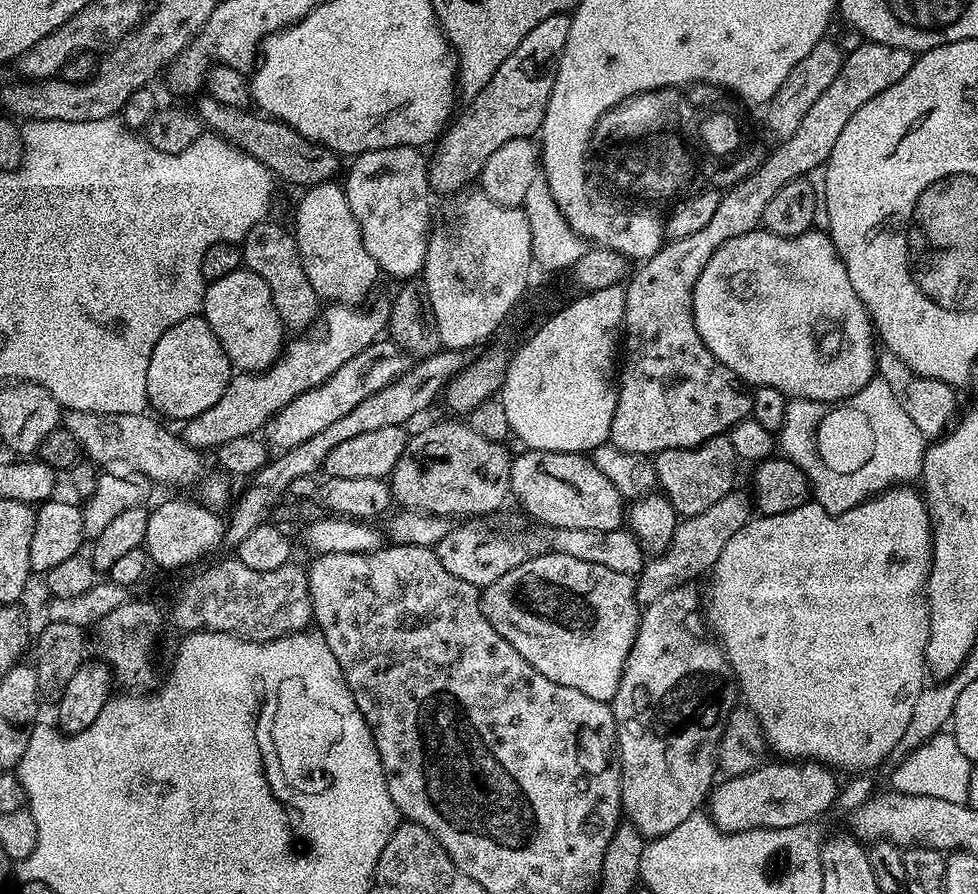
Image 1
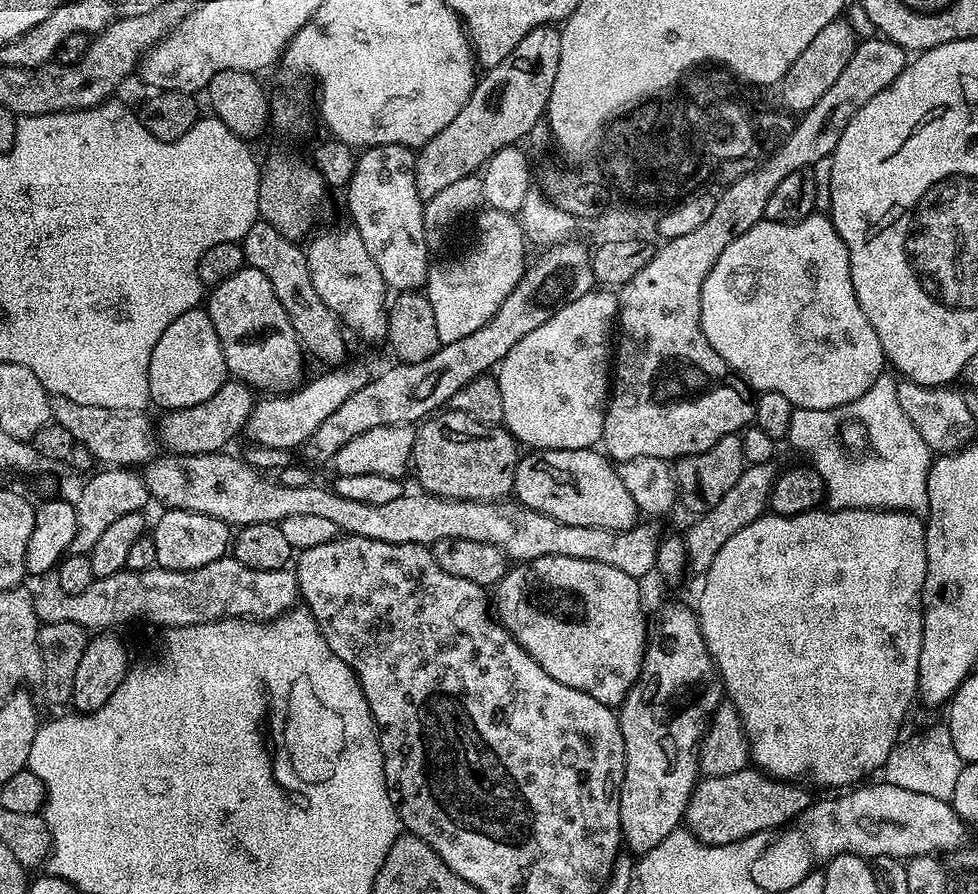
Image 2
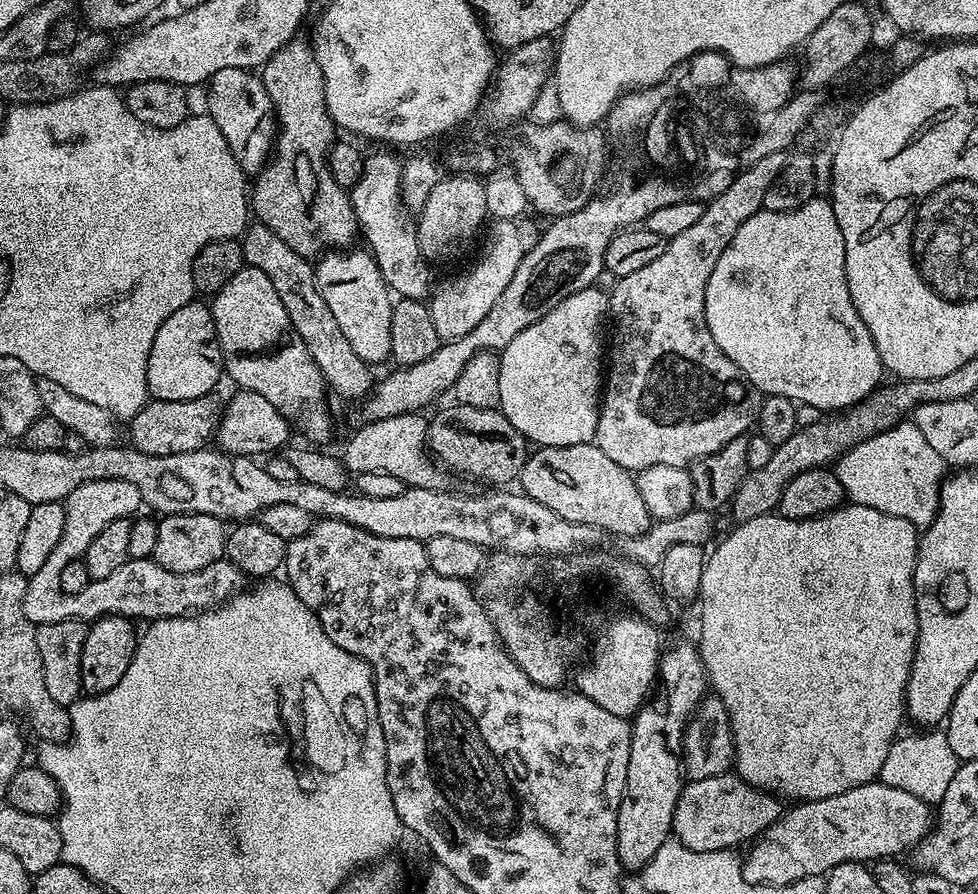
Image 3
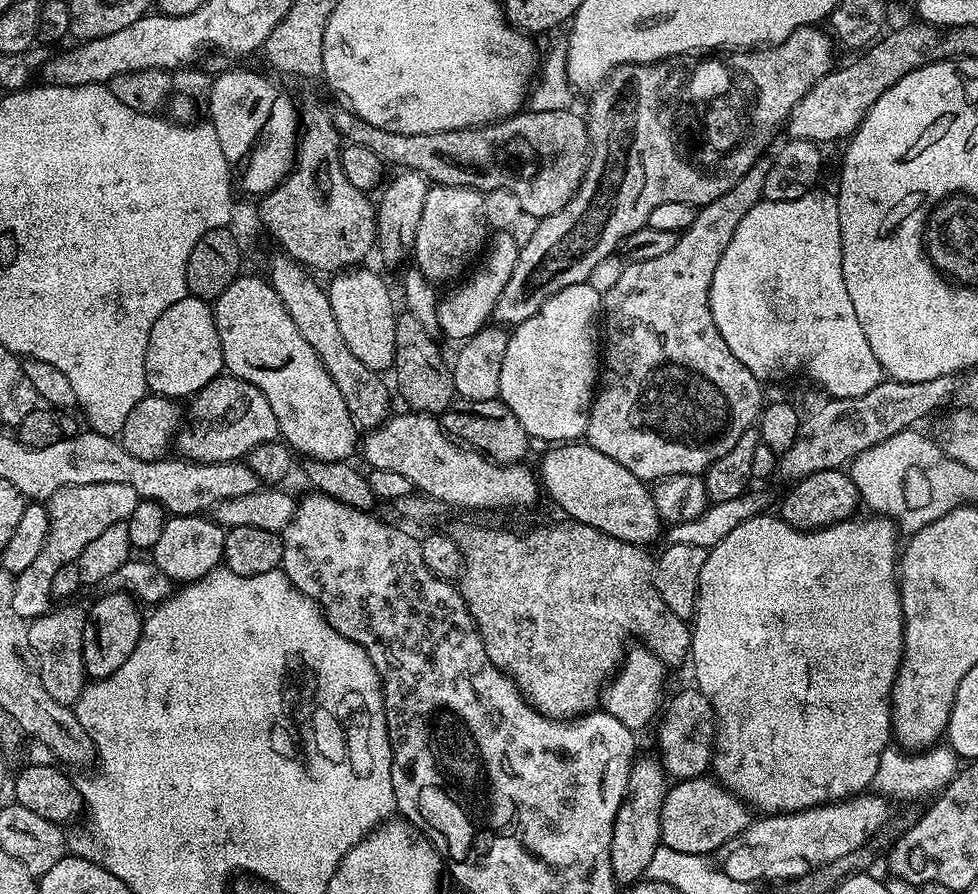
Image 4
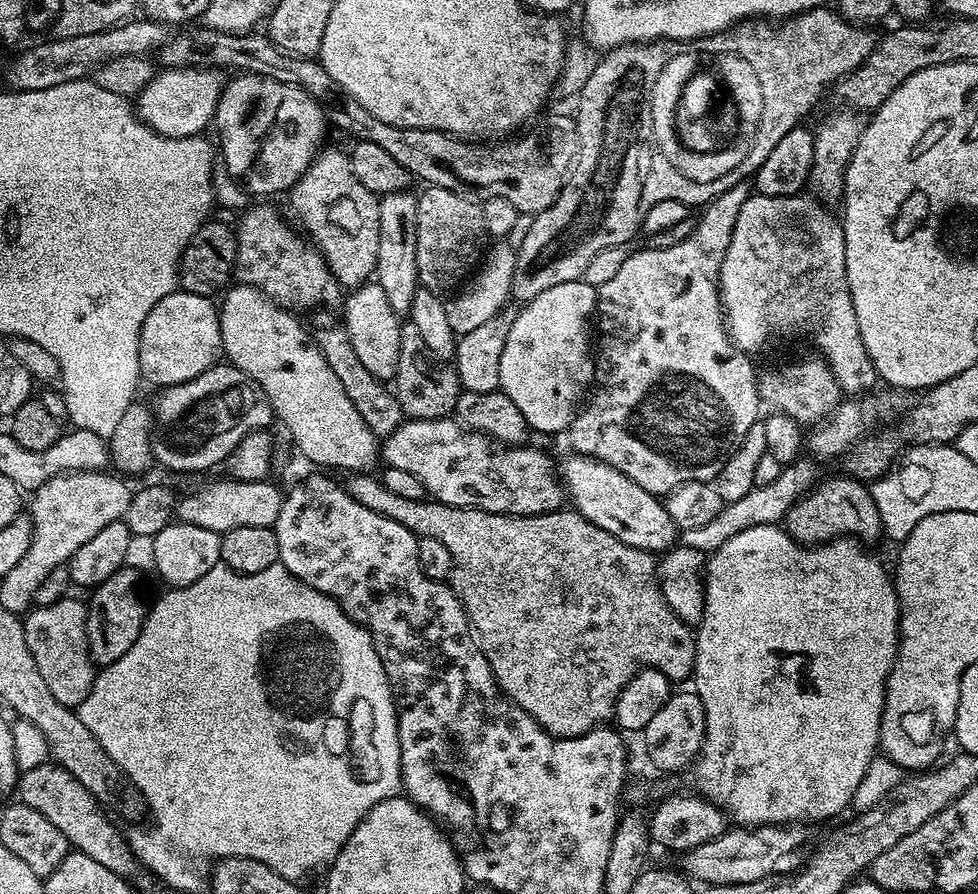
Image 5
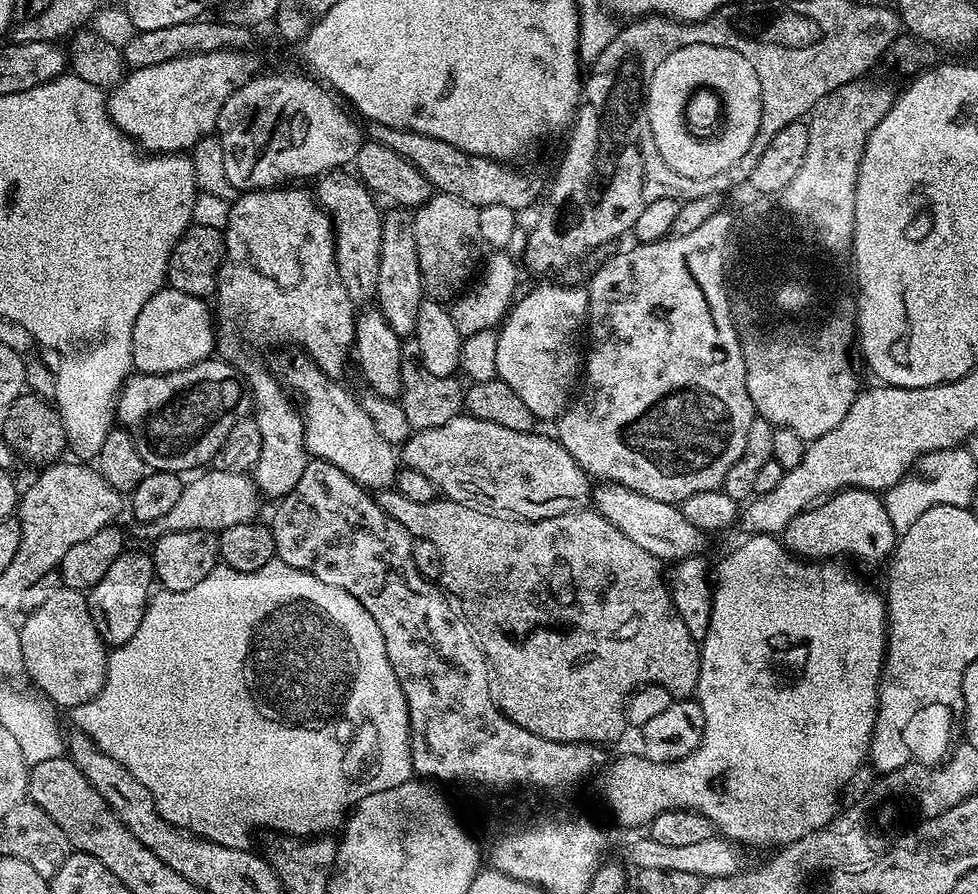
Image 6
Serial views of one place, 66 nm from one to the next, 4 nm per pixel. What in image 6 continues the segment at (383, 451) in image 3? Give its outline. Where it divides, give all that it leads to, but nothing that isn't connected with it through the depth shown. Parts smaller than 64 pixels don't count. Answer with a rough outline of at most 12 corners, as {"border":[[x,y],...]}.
{"border":[[461,414],[402,464],[441,497],[541,520],[585,511],[559,440]]}

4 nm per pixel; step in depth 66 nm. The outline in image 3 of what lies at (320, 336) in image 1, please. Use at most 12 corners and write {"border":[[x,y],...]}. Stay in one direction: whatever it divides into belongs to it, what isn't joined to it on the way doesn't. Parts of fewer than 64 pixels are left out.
{"border":[[149,399],[131,447],[186,454],[217,435],[225,401]]}

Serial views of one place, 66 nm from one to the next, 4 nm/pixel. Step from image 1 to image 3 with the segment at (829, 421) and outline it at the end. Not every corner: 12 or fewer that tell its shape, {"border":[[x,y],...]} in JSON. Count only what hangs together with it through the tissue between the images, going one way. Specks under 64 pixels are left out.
{"border":[[915,422],[858,442],[834,471],[851,503],[918,530],[946,465]]}

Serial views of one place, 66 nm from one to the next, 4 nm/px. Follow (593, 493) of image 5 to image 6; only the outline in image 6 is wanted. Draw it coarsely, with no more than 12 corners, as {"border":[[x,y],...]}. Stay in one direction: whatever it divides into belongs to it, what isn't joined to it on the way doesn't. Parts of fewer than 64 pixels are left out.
{"border":[[600,482],[594,508],[661,562],[705,551],[677,505]]}

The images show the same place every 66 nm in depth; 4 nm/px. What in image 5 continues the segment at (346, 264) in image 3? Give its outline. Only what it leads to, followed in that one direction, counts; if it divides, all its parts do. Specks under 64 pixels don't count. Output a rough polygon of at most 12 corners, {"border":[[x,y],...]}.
{"border":[[382,286],[343,301],[354,354],[374,378],[398,370],[402,320]]}

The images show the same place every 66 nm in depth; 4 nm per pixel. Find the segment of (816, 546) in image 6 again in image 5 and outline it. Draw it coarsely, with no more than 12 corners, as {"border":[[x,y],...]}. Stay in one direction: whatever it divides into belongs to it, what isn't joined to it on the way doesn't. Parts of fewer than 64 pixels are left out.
{"border":[[821,479],[782,527],[797,544],[881,539],[869,485]]}

